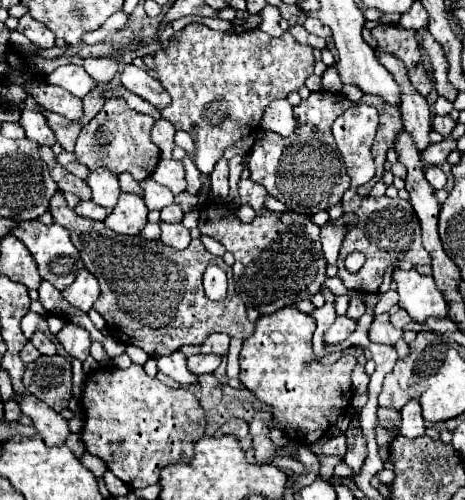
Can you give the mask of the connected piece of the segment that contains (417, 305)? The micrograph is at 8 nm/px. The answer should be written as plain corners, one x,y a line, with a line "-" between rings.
394,270
398,284
400,308
418,324
426,324
428,318
446,318
448,306
442,292
436,288
432,276
422,276
416,270

